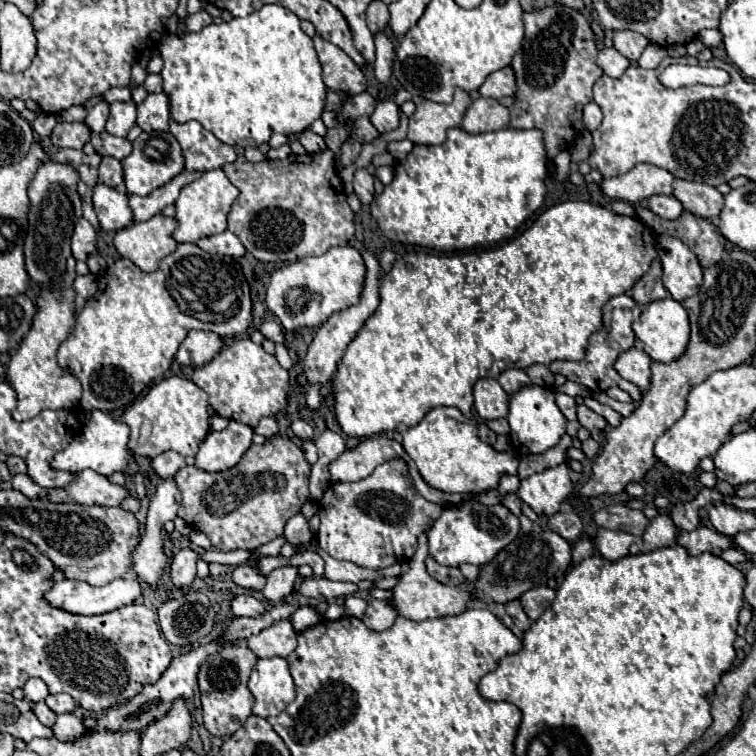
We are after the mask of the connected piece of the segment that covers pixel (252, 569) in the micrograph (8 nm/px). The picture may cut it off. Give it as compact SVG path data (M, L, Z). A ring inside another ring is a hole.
M244 563L238 565L232 573L232 581L244 589L254 589L254 591L262 591L266 585L266 575L258 573L254 563Z

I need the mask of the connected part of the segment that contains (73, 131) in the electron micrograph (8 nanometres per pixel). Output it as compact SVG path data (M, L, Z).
M58 123L52 129L52 143L56 147L72 147L72 149L82 149L86 141L90 141L92 131L84 123Z

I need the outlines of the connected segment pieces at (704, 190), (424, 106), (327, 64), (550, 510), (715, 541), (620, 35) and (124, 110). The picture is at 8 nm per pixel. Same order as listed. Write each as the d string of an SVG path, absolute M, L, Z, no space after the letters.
M674 179L674 197L686 211L704 219L718 217L724 205L724 195L716 187L684 179Z
M456 89L454 101L448 105L424 99L410 117L408 141L414 145L442 145L446 141L446 129L462 123L470 103L470 95L462 89Z
M314 35L314 47L324 69L324 83L330 91L346 91L350 95L366 89L366 77L362 69L336 45Z
M560 463L524 479L520 483L518 497L528 503L538 515L550 517L560 511L564 501L568 501L572 489L574 485L570 481L570 467L566 463Z
M700 525L694 531L680 531L678 535L678 545L686 547L690 555L700 555L704 551L712 555L720 555L728 547L734 547L736 543L732 541L732 535L722 535L710 527Z
M622 29L622 31L614 31L614 47L630 59L630 63L636 63L636 59L640 57L640 53L644 51L644 47L648 45L648 39L640 33Z
M112 103L106 131L116 137L126 137L128 131L136 125L136 105L130 103Z

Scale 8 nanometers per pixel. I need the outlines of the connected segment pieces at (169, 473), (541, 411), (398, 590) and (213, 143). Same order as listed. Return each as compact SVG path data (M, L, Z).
M164 451L164 453L160 453L158 457L152 459L152 471L162 479L174 477L184 465L186 465L184 457L176 451Z
M526 385L510 397L510 441L516 453L544 453L558 445L560 437L566 433L566 417L554 403L556 391L542 385Z
M426 533L420 537L418 549L414 553L414 557L410 559L410 569L398 579L396 587L392 589L392 605L396 605L396 611L412 621L424 621L424 619L432 619L432 617L444 617L444 615L458 615L462 613L468 603L472 603L472 583L466 583L466 587L450 587L450 585L442 585L440 581L432 579L426 573L424 567L424 559L428 555L428 541L426 541Z
M170 121L170 133L180 141L186 169L208 171L236 161L236 153L230 145L224 145L212 133L208 133L198 121L176 123Z

